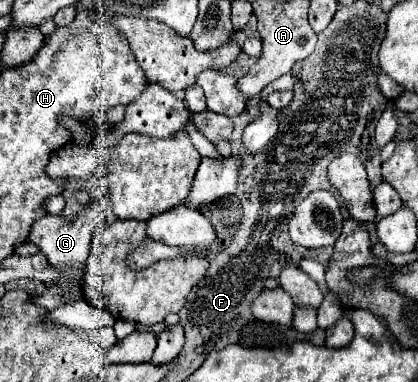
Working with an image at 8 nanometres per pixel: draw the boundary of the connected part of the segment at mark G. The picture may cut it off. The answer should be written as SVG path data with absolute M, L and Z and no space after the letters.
M94 200L72 222L68 222L64 216L52 216L52 214L36 220L28 240L34 242L46 254L48 262L52 262L56 268L68 268L68 266L76 266L76 264L86 264L92 234L100 226L104 226L104 222L106 222L106 208L102 206L102 200Z

